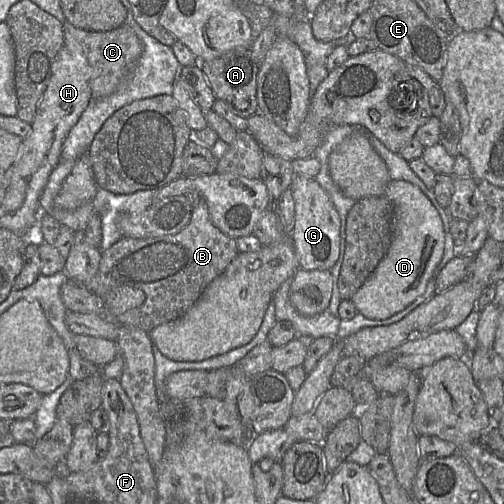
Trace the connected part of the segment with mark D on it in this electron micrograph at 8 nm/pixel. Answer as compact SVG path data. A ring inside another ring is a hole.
M391 180L384 192L393 205L391 243L372 274L350 299L356 310L373 320L383 320L405 309L423 295L444 253L441 217L420 188L405 180Z

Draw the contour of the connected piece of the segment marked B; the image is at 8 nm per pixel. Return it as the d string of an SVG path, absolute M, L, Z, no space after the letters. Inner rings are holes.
M201 199L200 202L192 210L189 223L183 229L181 229L178 233L173 235L164 235L164 236L151 237L151 238L122 237L117 243L111 246L108 250L103 251L101 255L99 270L95 275L95 277L91 280L87 289L89 289L98 297L100 297L103 300L104 304L106 304L107 299L114 298L114 295L120 289L123 289L123 288L141 289L145 294L144 302L140 306L130 309L125 313L121 314L115 320L120 326L134 326L134 327L143 329L147 332L150 332L157 325L175 320L176 318L184 314L198 300L198 298L200 297L201 293L206 288L206 286L225 270L225 268L237 256L238 253L239 252L237 250L236 240L224 234L216 226L213 225L209 217L206 202L204 199Z

